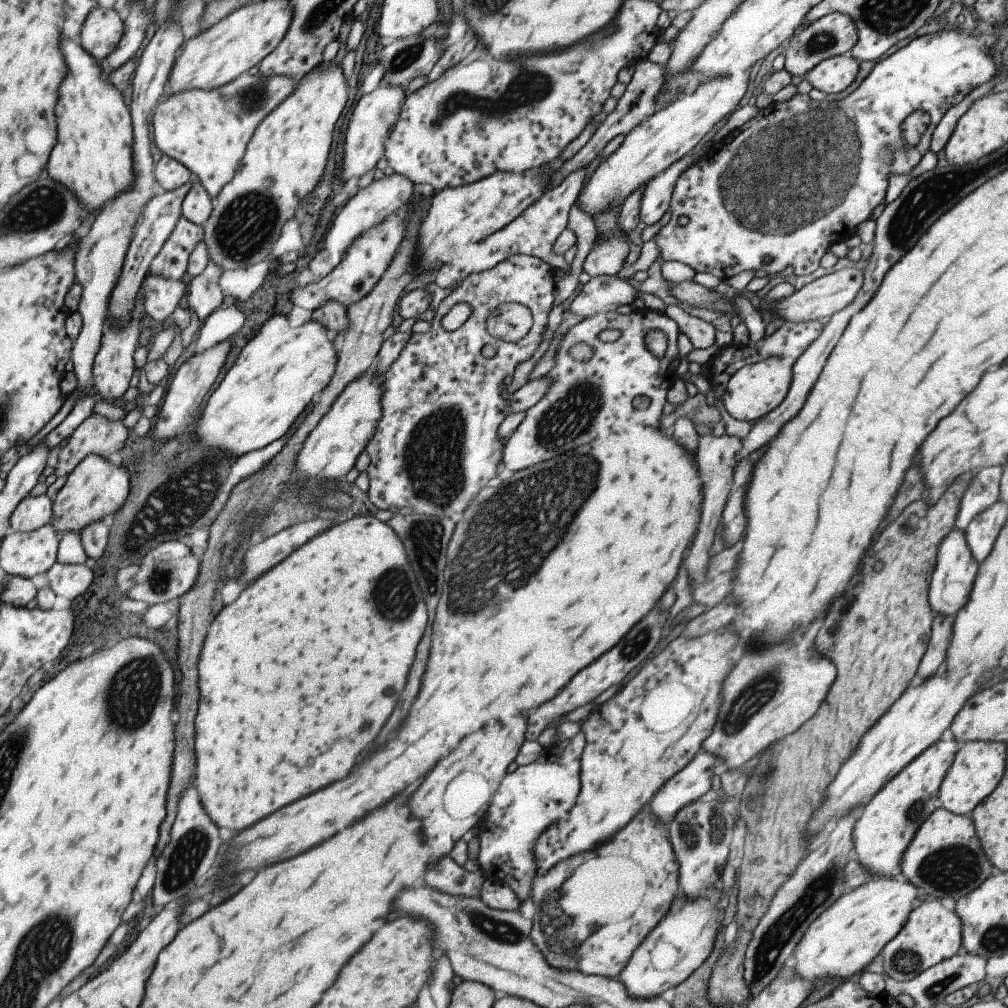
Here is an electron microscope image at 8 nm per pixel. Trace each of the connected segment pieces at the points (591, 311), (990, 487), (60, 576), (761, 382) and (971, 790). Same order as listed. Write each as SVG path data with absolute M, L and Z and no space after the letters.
M597 276L589 277L571 300L569 310L585 318L613 312L622 304L639 305L636 288L616 276Z
M1000 466L978 469L971 477L959 501L954 526L964 530L967 523L979 512L985 510L992 502L998 499Z
M57 562L45 572L48 587L60 602L71 602L76 596L82 595L93 580L90 568L84 565L62 565Z
M767 357L742 366L724 386L721 402L727 414L738 421L750 421L761 418L761 415L767 414L781 401L787 394L792 377L792 369L789 364L785 364L779 357Z
M967 741L956 749L953 762L941 781L937 802L941 808L956 815L969 815L997 786L1005 770L1006 743L999 741Z

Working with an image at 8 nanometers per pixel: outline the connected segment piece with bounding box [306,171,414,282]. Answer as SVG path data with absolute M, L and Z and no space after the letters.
M393 172L389 175L383 175L378 180L372 182L358 191L344 202L339 208L338 213L333 219L327 234L322 240L322 247L315 253L315 256L307 263L312 273L313 282L327 276L333 270L333 267L339 262L343 251L349 246L355 237L358 237L364 230L370 226L375 226L382 221L390 212L399 208L412 197L413 181L406 173Z

